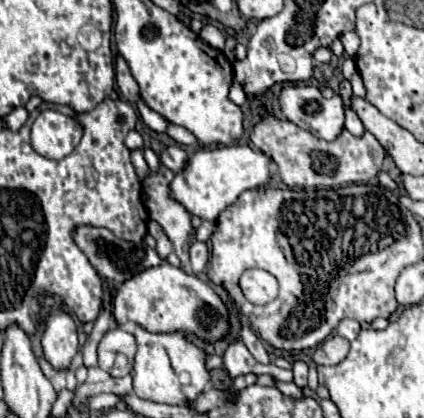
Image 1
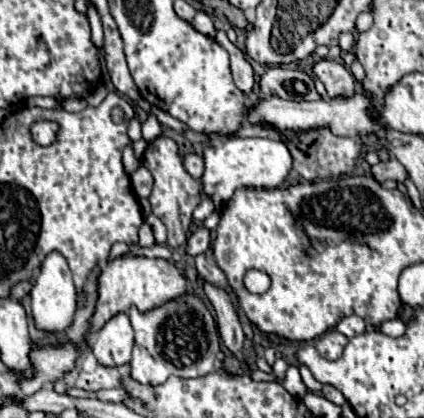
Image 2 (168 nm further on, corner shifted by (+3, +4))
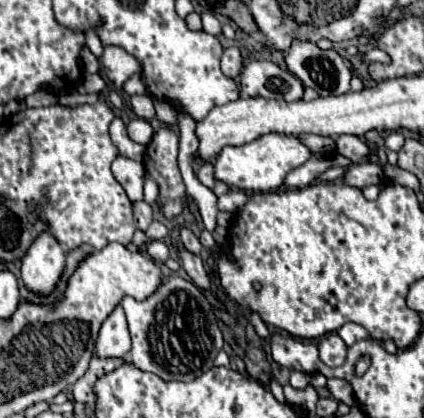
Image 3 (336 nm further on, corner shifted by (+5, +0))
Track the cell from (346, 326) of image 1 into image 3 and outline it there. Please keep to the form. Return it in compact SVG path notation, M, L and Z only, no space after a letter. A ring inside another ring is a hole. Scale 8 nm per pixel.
M347 322L345 326L339 328L339 336L343 338L343 342L347 346L355 344L357 340L363 340L363 338L369 338L369 332L361 326L361 324L355 324L355 322Z

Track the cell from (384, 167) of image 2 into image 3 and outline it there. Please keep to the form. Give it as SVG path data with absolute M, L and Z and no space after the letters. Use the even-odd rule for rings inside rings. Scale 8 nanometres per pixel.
M355 164L347 170L345 174L345 184L355 186L355 188L365 188L369 184L381 184L383 182L383 170L377 164Z

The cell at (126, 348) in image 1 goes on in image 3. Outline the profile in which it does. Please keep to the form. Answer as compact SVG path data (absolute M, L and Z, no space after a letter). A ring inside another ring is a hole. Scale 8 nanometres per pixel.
M117 306L107 320L103 322L97 342L95 342L95 354L99 358L123 358L131 350L132 340L127 330L125 312L121 306Z

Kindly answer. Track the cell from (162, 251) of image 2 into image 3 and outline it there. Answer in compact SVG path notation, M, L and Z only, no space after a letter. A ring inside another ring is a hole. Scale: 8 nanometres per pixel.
M154 240L147 244L147 253L156 262L165 262L169 258L169 248L161 240Z

